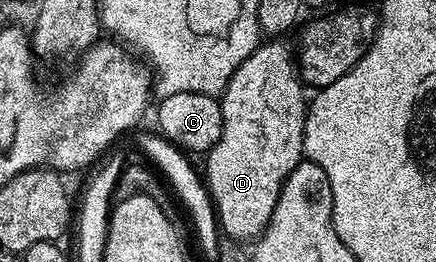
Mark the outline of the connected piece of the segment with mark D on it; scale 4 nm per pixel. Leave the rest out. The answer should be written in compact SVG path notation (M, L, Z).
M283 41L260 42L254 53L241 61L227 83L221 96L223 132L217 145L213 145L205 155L205 184L214 203L218 226L226 238L236 241L258 240L273 217L277 197L289 173L293 173L295 166L304 162L303 130L309 102L306 93L305 84L299 77L296 52L292 48L290 51Z

